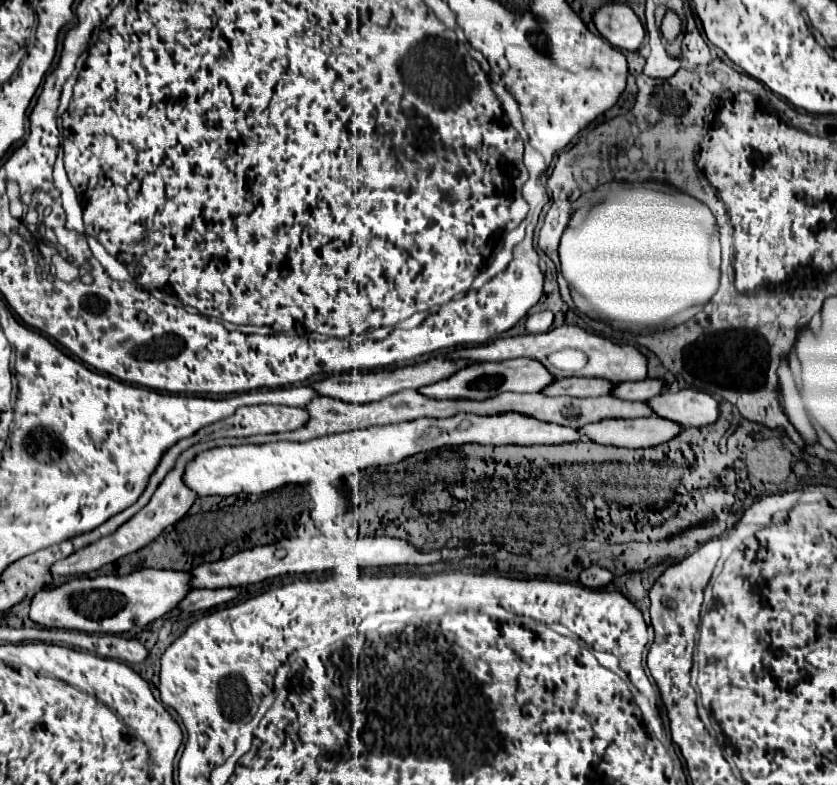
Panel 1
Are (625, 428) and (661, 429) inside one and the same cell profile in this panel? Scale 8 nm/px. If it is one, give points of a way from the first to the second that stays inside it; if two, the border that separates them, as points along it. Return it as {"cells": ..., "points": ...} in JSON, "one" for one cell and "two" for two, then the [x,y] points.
{"cells":"one","points":[[643,434]]}

